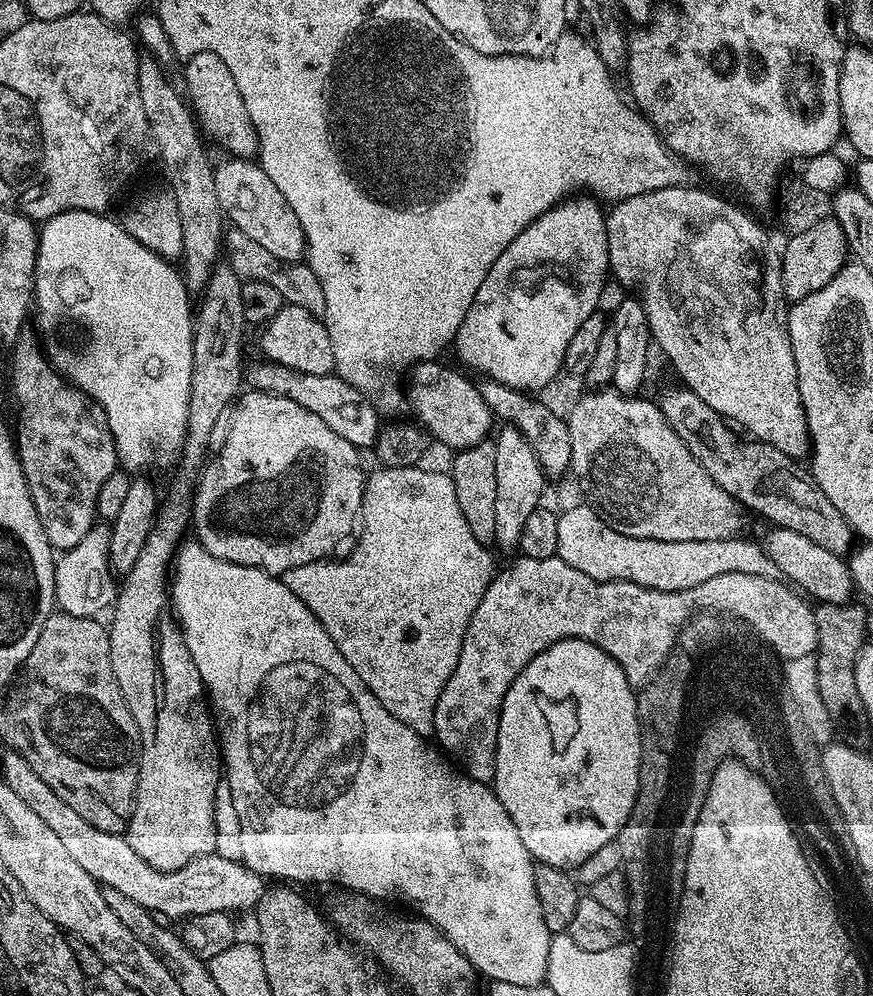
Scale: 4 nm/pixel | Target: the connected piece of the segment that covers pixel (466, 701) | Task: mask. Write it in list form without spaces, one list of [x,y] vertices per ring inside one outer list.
[[[517,555],[515,559],[516,561],[513,564],[506,565],[501,572],[499,569],[493,575],[492,581],[488,584],[486,594],[482,594],[482,602],[478,602],[478,610],[474,610],[474,618],[470,618],[470,626],[466,626],[466,638],[462,638],[462,654],[458,654],[458,666],[454,666],[454,674],[450,674],[446,686],[442,690],[442,694],[438,694],[438,702],[434,706],[434,718],[432,719],[432,736],[434,737],[435,743],[459,765],[465,776],[469,776],[471,780],[477,780],[483,784],[491,785],[496,778],[498,722],[500,721],[500,707],[504,701],[506,690],[510,690],[514,678],[518,678],[518,674],[522,674],[525,666],[538,654],[542,654],[542,650],[554,646],[554,642],[558,642],[559,640],[585,640],[594,646],[598,646],[606,654],[610,654],[610,658],[614,658],[614,662],[618,662],[618,666],[622,666],[622,674],[626,674],[626,682],[630,682],[630,686],[634,690],[644,688],[647,682],[655,676],[657,669],[664,665],[664,660],[676,648],[680,632],[683,630],[690,616],[690,613],[688,614],[688,608],[706,608],[702,610],[711,610],[716,614],[723,614],[722,612],[725,612],[726,615],[733,616],[733,618],[728,617],[733,621],[744,621],[754,624],[759,629],[757,635],[760,639],[784,662],[793,660],[794,658],[811,656],[816,650],[818,630],[816,629],[816,614],[813,605],[811,603],[808,605],[807,602],[809,603],[809,601],[795,587],[789,586],[783,579],[777,578],[778,580],[775,580],[775,575],[772,574],[767,576],[763,576],[762,574],[718,574],[718,578],[709,578],[707,582],[702,582],[698,586],[688,588],[685,592],[663,592],[662,590],[654,590],[646,586],[638,586],[629,580],[595,580],[594,578],[590,578],[590,574],[582,574],[582,570],[574,570],[574,566],[570,566],[570,562],[562,562],[562,558],[557,555],[551,556],[550,558],[530,558],[529,556]]]

